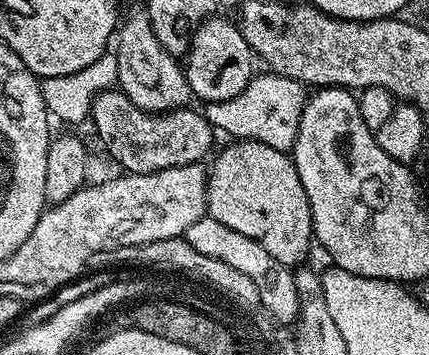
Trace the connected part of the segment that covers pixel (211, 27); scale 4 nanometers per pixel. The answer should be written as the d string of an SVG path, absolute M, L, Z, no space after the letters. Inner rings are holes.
M209 17L197 27L185 55L189 88L192 95L196 99L203 98L204 103L236 98L251 83L251 65L256 65L257 62L238 25L232 19L230 22L227 18L219 17Z

